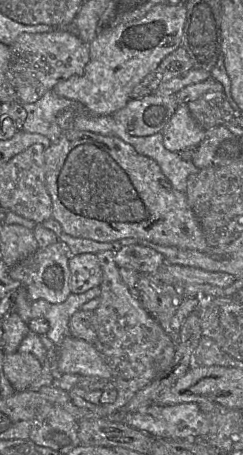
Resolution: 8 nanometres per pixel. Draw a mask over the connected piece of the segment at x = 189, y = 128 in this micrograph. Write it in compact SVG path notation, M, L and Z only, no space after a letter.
M180 104L162 131L163 145L171 152L196 148L205 137L203 130L192 118L187 104Z

